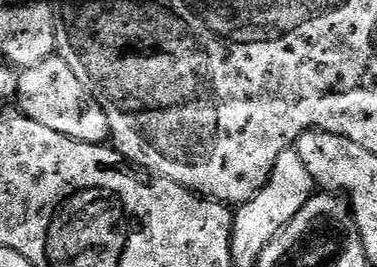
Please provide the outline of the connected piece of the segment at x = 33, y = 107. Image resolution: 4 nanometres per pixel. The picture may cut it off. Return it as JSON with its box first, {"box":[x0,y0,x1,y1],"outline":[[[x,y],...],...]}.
{"box":[17,55,110,145],"outline":[[[55,55],[44,59],[44,63],[21,70],[18,73],[17,101],[17,108],[28,119],[36,119],[36,123],[51,131],[60,131],[60,135],[68,135],[68,139],[100,145],[109,138],[110,128],[100,103],[94,98],[87,82],[79,73],[72,71],[72,67],[68,67],[63,57]]]}

